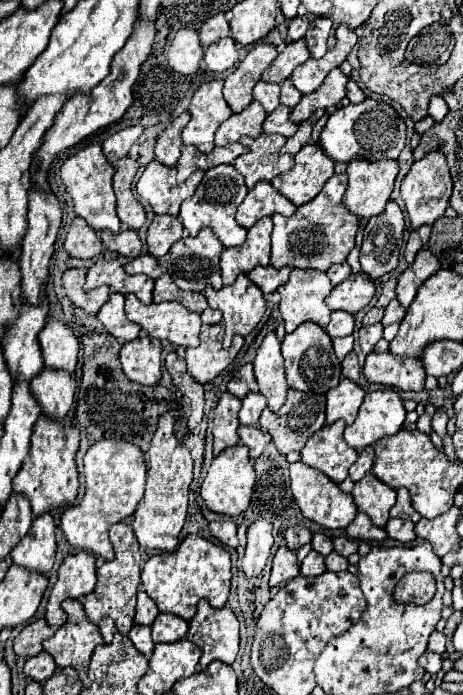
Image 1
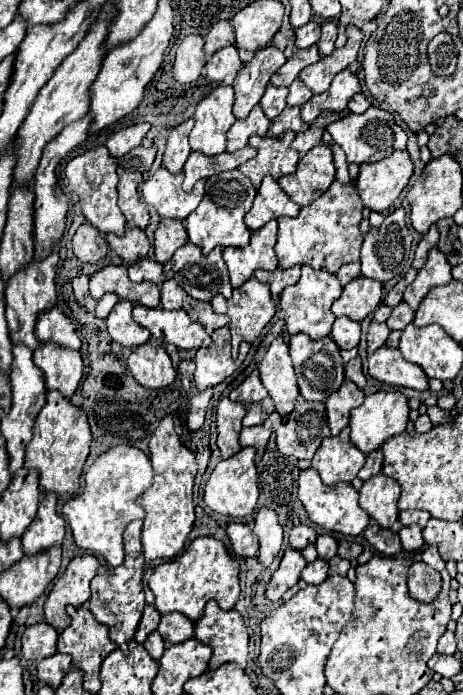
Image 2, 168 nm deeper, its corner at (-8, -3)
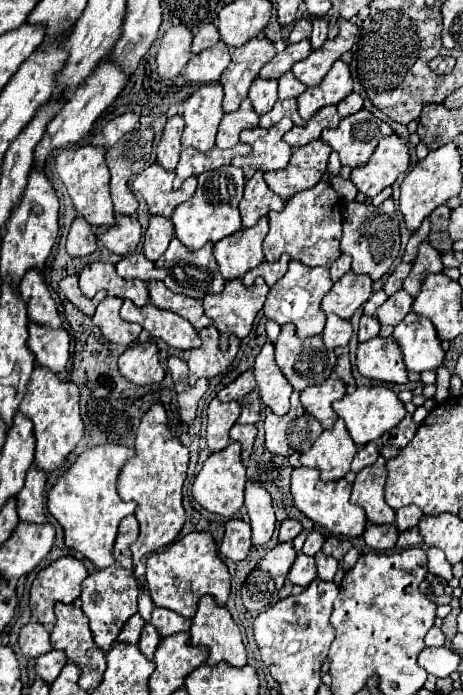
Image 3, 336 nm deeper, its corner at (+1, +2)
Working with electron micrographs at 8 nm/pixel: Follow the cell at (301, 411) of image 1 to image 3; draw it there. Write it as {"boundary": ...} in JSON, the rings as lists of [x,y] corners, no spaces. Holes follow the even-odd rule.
{"boundary":[[[293,392],[291,410],[285,416],[275,416],[271,410],[265,414],[265,446],[273,454],[303,454],[313,446],[321,432],[321,424],[303,410],[297,392]]]}

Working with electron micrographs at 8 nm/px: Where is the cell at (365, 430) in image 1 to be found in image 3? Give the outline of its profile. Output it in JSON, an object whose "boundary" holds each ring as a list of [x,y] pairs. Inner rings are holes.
{"boundary":[[[359,386],[355,392],[345,394],[341,400],[335,400],[333,410],[337,412],[339,418],[345,420],[345,426],[357,446],[379,440],[385,432],[395,428],[407,414],[403,408],[403,402],[387,386]]]}

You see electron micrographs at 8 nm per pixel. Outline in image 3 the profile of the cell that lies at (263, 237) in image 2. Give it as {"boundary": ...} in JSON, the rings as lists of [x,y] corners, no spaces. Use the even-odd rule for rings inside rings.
{"boundary":[[[259,218],[255,226],[237,230],[235,234],[219,240],[213,246],[213,254],[225,280],[243,278],[245,272],[249,272],[251,268],[259,266],[265,260],[261,252],[261,242],[267,230],[269,230],[267,218]]]}

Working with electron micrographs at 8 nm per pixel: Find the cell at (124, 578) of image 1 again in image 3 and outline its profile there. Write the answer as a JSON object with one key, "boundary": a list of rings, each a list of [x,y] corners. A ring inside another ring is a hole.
{"boundary":[[[127,516],[117,534],[117,542],[113,548],[115,562],[103,570],[97,570],[93,576],[87,576],[83,580],[83,592],[81,592],[81,608],[85,616],[91,622],[91,632],[95,646],[103,652],[109,652],[113,642],[127,642],[127,644],[137,644],[139,634],[145,626],[143,618],[137,612],[137,594],[139,594],[139,584],[133,574],[133,560],[131,560],[131,550],[129,546],[137,540],[139,536],[139,522],[135,516]],[[135,614],[135,616],[133,616]],[[125,624],[125,626],[123,626]],[[123,628],[123,630],[121,630]],[[121,632],[121,634],[119,634]]]}

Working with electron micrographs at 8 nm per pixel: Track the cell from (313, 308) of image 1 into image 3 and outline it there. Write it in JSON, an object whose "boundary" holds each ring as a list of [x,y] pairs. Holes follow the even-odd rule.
{"boundary":[[[291,260],[287,274],[271,286],[265,306],[263,306],[263,314],[265,314],[265,318],[275,320],[277,324],[293,322],[295,334],[299,338],[317,336],[323,332],[325,318],[327,318],[325,312],[321,310],[321,300],[331,290],[331,286],[333,286],[333,282],[329,278],[329,268],[309,268],[297,260]]]}

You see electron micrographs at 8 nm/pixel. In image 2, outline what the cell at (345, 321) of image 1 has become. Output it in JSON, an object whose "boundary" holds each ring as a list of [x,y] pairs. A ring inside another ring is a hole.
{"boundary":[[[338,317],[332,327],[330,337],[336,341],[340,349],[352,349],[360,341],[360,323],[348,317]]]}

